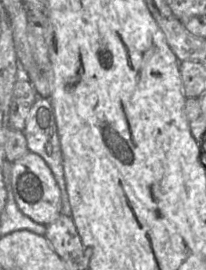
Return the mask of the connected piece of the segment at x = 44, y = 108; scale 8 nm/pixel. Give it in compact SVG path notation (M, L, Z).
M37 97L26 119L23 133L28 151L44 159L60 188L61 214L72 216L66 188L62 148L50 98Z

